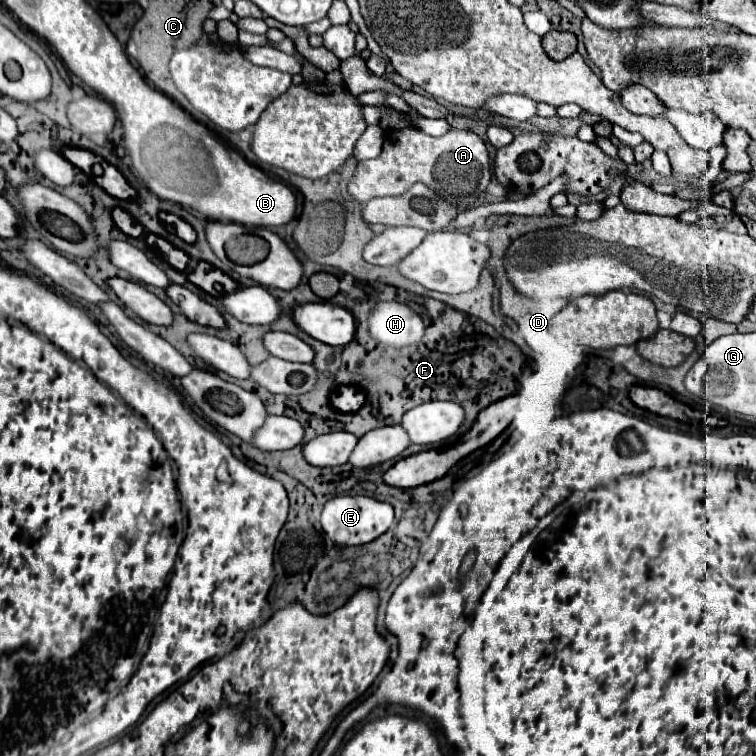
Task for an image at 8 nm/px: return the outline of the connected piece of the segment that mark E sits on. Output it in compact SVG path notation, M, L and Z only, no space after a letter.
M337 495L325 503L321 513L321 525L335 545L363 545L377 539L393 525L393 505L367 495Z

